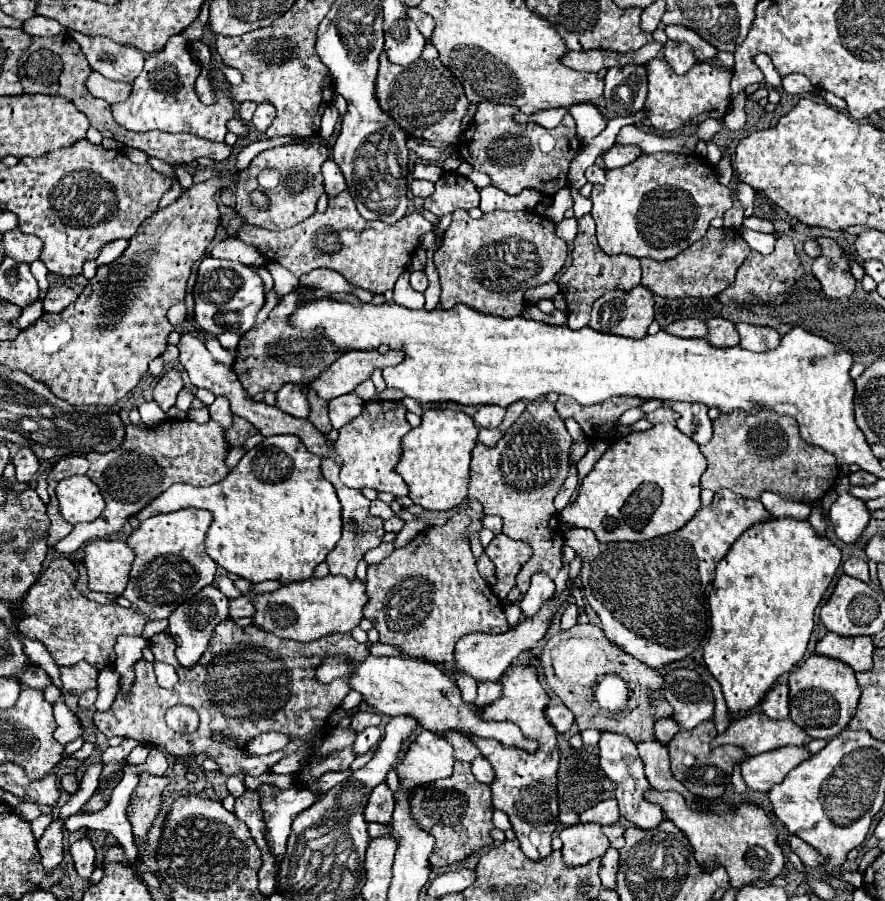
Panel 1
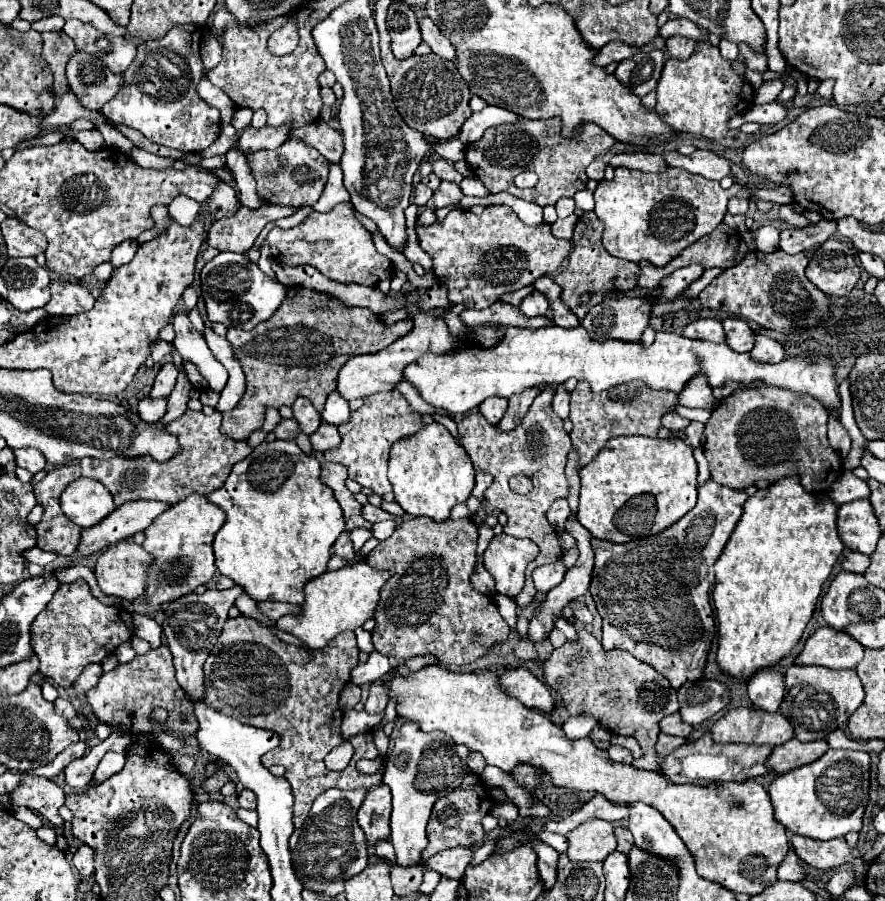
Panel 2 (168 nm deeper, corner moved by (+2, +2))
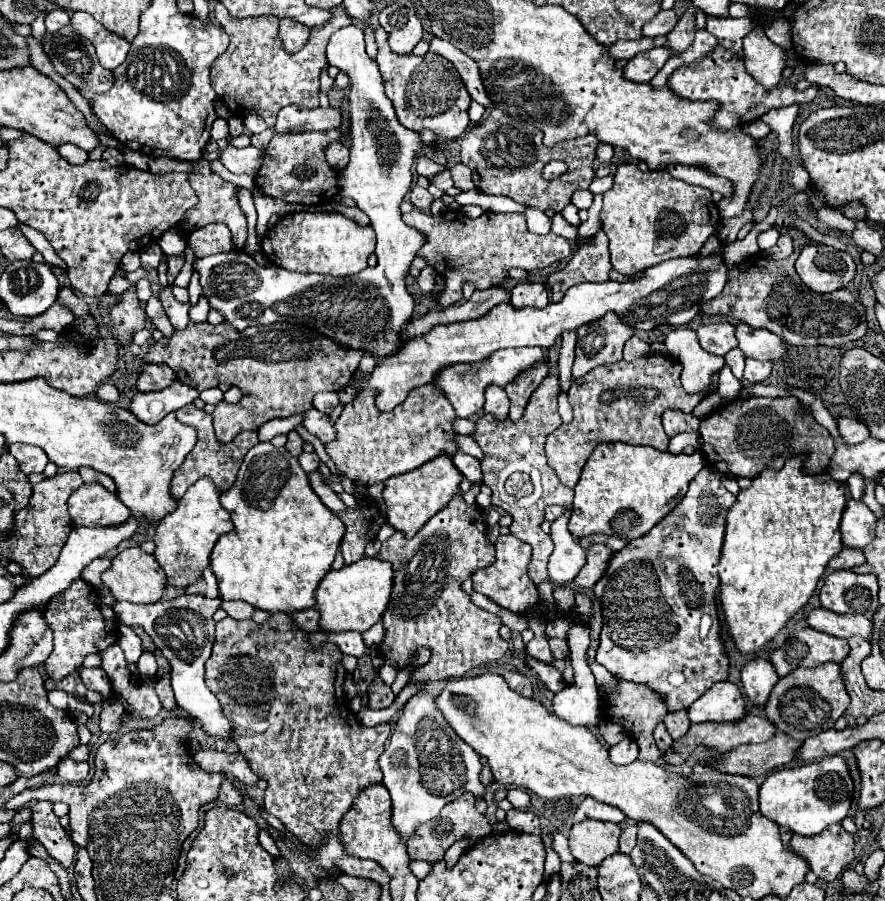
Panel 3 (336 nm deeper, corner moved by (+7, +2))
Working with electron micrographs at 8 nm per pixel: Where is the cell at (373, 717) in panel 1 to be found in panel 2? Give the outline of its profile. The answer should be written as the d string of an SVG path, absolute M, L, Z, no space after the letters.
M378 679L378 681L374 681L372 687L370 687L370 697L368 697L366 705L364 705L366 713L370 713L370 715L382 713L384 707L388 705L388 699L390 699L390 697L388 697L388 689L384 687L382 681L386 681L386 679Z

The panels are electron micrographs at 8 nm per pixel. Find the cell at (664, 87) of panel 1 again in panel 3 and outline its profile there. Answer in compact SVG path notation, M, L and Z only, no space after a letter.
M717 47L705 61L699 61L697 65L681 67L669 77L669 87L683 99L691 101L707 101L715 99L721 103L721 109L715 117L717 129L731 129L737 125L747 125L751 121L757 121L761 115L765 115L771 109L787 107L793 103L809 103L815 99L817 89L809 87L805 91L797 91L793 85L775 85L775 87L761 87L743 65L743 59L739 59L737 53Z

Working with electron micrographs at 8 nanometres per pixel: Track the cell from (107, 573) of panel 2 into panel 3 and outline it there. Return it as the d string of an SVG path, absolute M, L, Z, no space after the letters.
M141 547L123 549L113 559L111 569L101 575L101 579L111 589L113 597L117 601L123 599L123 601L131 601L131 603L157 603L157 601L161 601L165 597L165 589L167 589L165 571L159 567L155 557L145 553Z

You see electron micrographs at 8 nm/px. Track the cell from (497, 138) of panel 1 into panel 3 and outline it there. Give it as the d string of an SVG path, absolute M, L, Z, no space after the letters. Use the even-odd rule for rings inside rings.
M491 109L485 119L477 125L477 127L471 127L463 141L461 141L461 161L471 169L473 173L473 181L475 181L475 187L481 189L483 193L489 193L489 195L507 195L511 199L515 199L517 203L525 203L529 207L537 207L541 211L545 211L547 207L551 207L553 211L563 211L569 203L571 203L571 195L577 191L577 189L587 189L595 177L593 173L593 161L595 161L595 149L597 149L597 137L593 135L585 135L585 137L579 137L579 139L571 139L571 141L561 141L557 143L557 147L545 147L543 145L543 133L525 123L525 121L517 121L517 119L511 119L509 115L505 115L503 111L499 109ZM551 159L561 159L569 165L569 171L565 175L561 175L559 179L553 179L553 181L545 181L541 177L541 169L551 161Z

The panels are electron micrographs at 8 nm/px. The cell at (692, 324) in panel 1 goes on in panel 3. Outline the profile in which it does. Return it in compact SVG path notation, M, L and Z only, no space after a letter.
M709 323L701 325L697 329L699 343L705 351L713 355L727 355L731 349L737 347L737 337L735 337L735 327L731 323Z

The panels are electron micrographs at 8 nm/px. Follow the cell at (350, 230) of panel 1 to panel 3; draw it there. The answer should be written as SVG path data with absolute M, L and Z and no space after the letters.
M291 213L267 231L261 249L277 267L345 277L367 267L367 257L375 251L375 231L371 225L361 227L339 213Z

